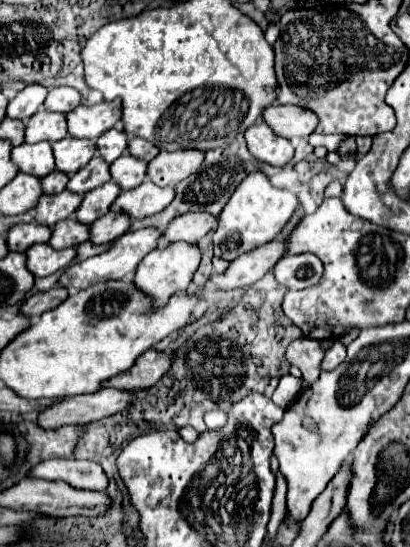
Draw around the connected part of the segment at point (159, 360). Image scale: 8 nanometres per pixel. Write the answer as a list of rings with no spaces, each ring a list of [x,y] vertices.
[[[148,350],[130,370],[102,382],[102,388],[112,386],[118,390],[148,390],[166,374],[166,370],[170,370],[170,358],[172,354]]]

